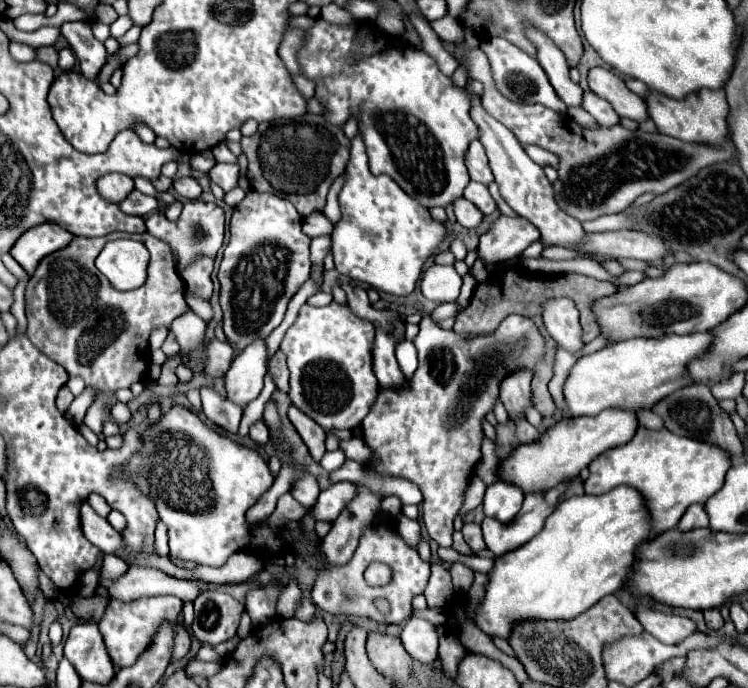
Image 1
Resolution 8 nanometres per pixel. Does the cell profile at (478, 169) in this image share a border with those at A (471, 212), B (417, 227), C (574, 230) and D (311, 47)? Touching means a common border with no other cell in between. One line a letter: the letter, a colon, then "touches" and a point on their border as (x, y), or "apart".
A: apart
B: apart
C: touches (487, 157)
D: touches (465, 158)

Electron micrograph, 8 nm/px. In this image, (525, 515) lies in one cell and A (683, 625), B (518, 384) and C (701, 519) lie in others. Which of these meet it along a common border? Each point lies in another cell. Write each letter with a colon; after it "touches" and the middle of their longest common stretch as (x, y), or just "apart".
A: apart
B: apart
C: apart

